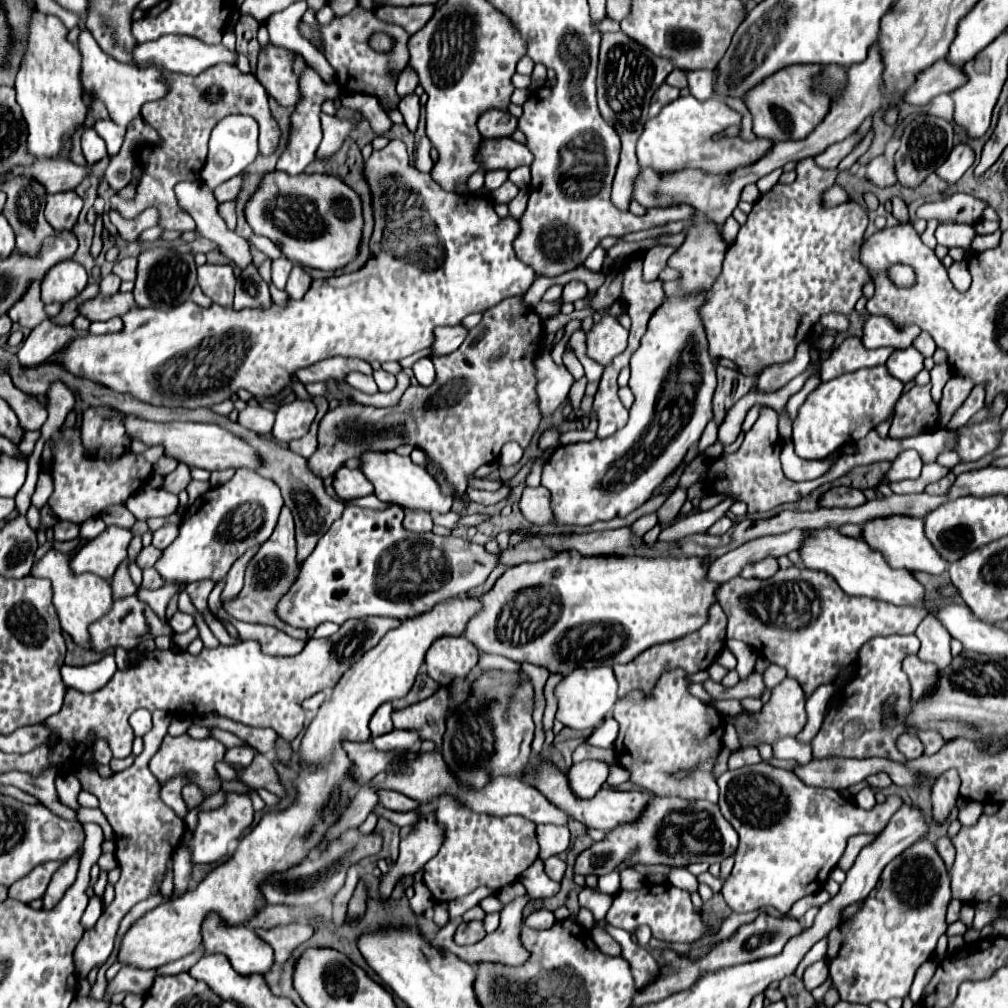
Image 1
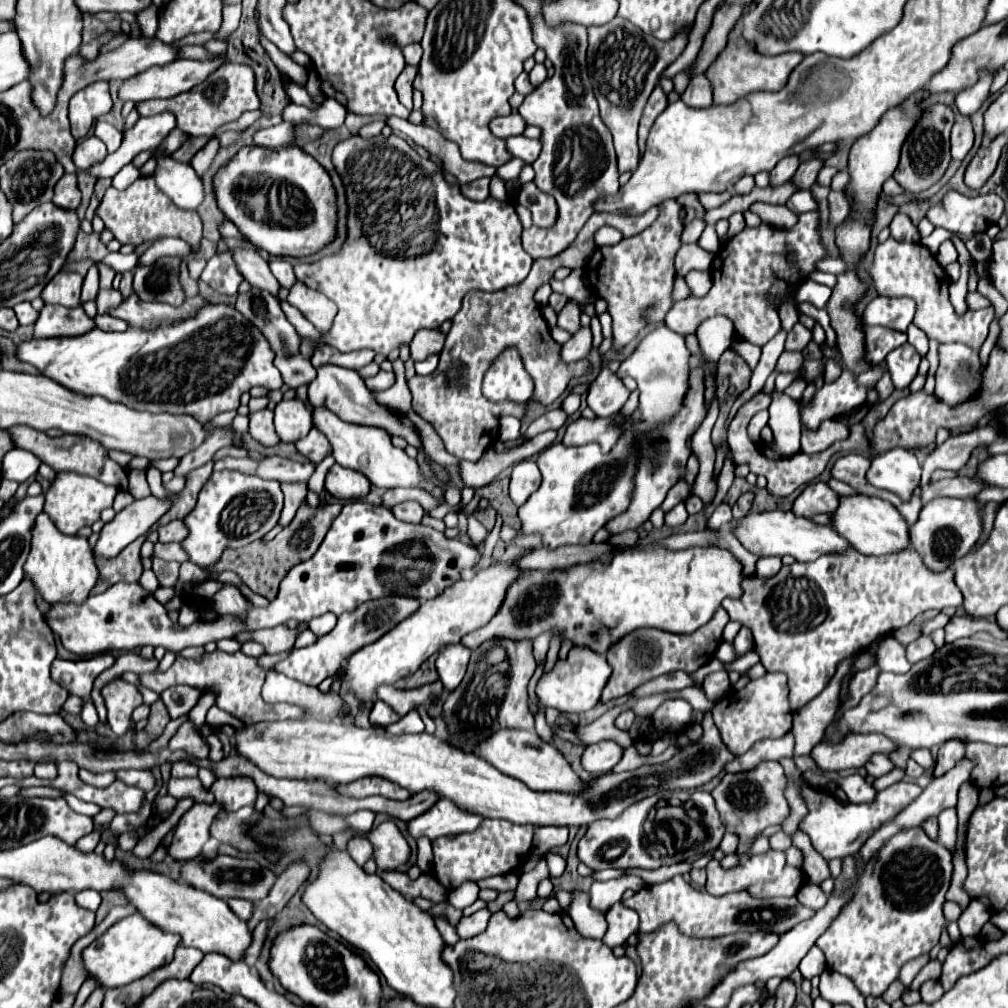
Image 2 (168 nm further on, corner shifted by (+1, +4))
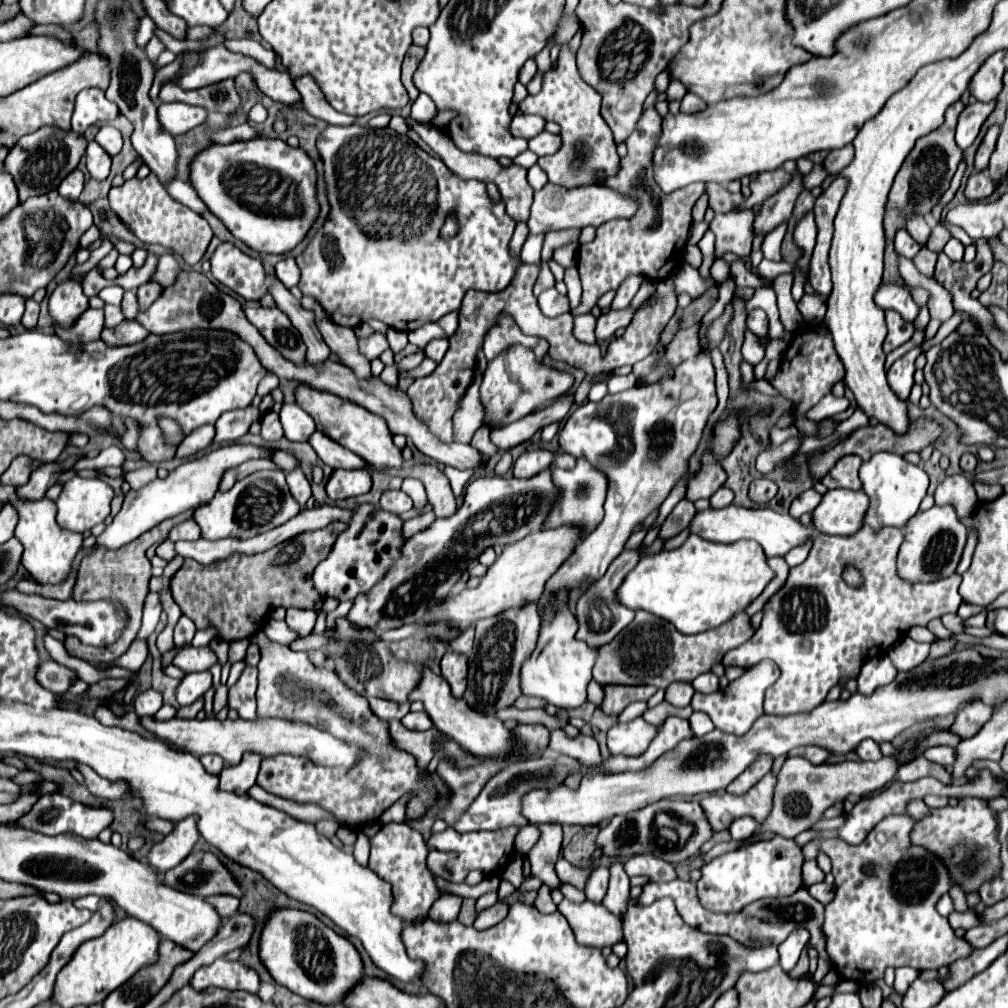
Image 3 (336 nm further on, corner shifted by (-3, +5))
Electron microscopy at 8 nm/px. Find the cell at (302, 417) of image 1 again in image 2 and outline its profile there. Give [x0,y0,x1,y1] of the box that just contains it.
[275,399,313,443]

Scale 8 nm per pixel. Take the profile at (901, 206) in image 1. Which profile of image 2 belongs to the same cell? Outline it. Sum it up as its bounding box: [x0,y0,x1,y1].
[889,213,919,241]

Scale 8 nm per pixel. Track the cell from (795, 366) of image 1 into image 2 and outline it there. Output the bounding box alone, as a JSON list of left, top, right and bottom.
[785,323,811,351]

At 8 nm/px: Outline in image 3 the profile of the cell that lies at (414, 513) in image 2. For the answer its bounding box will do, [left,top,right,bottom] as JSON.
[379,490,413,514]

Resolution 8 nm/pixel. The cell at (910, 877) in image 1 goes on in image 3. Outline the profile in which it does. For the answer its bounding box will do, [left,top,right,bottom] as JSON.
[803,814,975,986]

